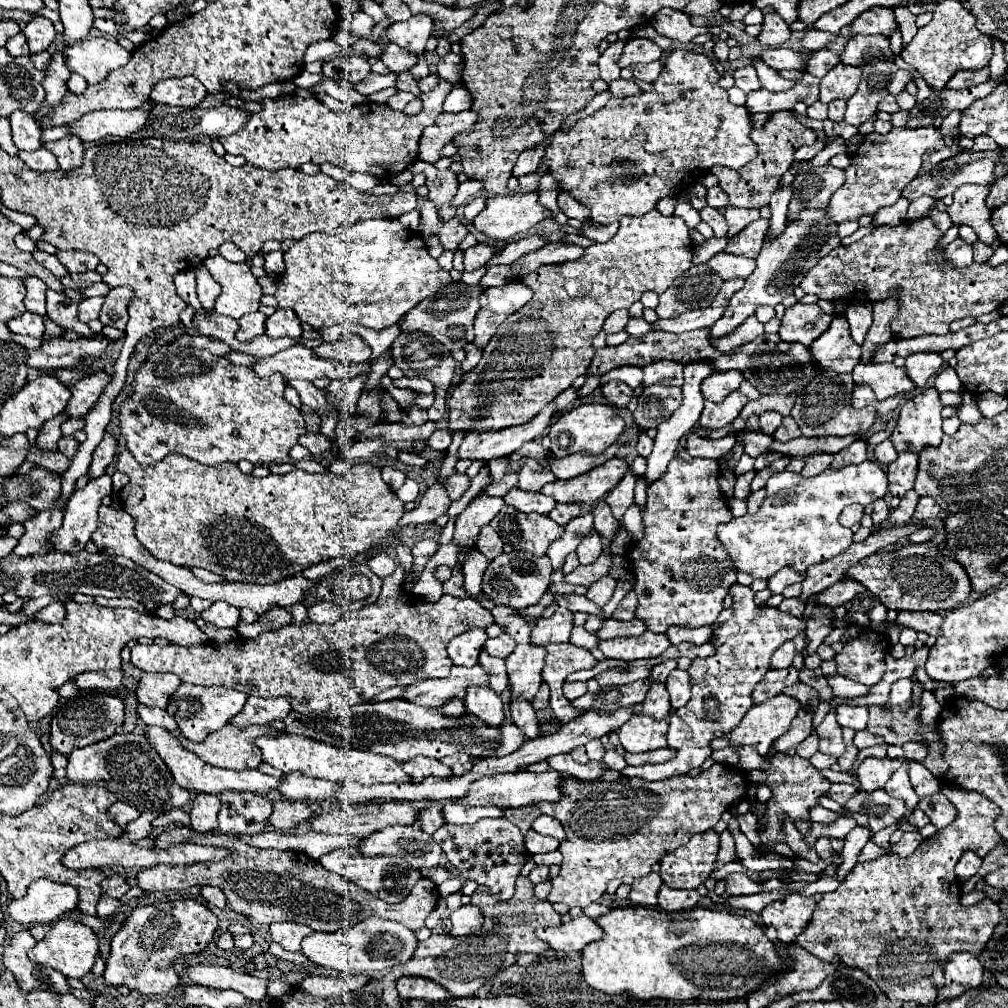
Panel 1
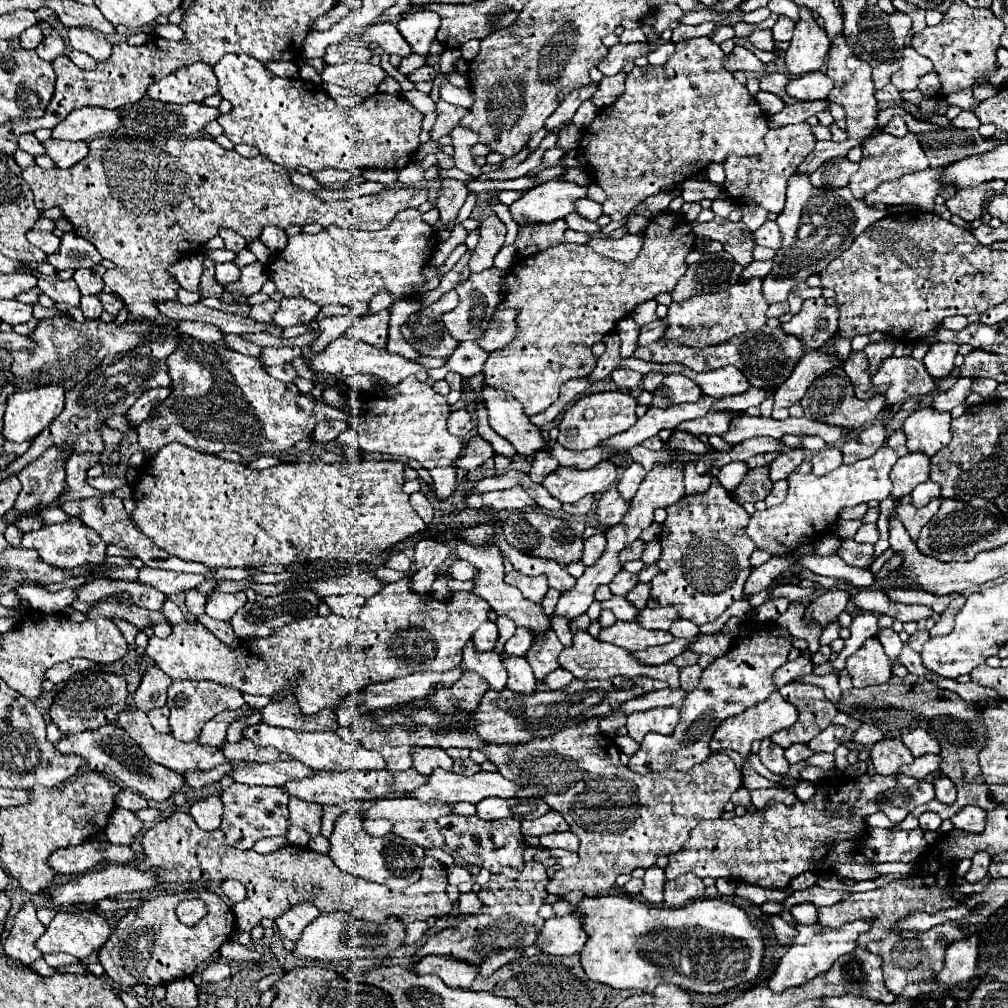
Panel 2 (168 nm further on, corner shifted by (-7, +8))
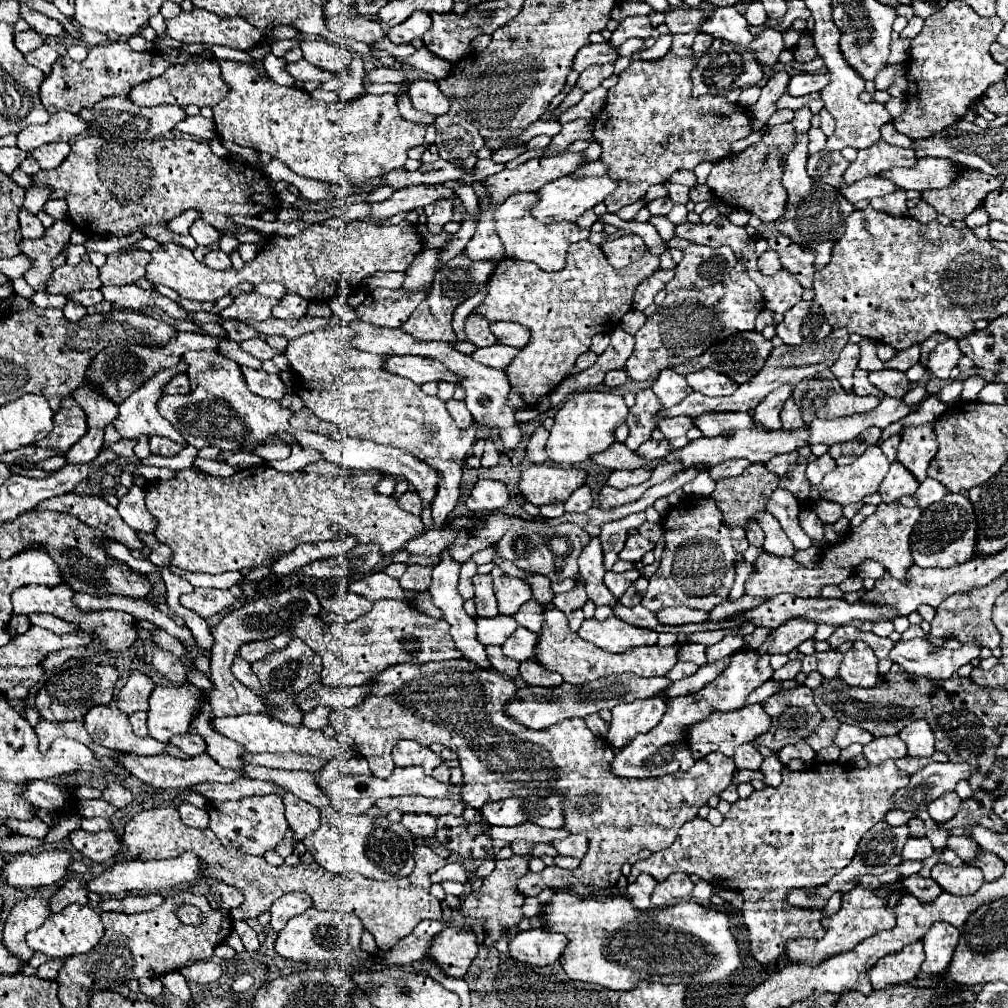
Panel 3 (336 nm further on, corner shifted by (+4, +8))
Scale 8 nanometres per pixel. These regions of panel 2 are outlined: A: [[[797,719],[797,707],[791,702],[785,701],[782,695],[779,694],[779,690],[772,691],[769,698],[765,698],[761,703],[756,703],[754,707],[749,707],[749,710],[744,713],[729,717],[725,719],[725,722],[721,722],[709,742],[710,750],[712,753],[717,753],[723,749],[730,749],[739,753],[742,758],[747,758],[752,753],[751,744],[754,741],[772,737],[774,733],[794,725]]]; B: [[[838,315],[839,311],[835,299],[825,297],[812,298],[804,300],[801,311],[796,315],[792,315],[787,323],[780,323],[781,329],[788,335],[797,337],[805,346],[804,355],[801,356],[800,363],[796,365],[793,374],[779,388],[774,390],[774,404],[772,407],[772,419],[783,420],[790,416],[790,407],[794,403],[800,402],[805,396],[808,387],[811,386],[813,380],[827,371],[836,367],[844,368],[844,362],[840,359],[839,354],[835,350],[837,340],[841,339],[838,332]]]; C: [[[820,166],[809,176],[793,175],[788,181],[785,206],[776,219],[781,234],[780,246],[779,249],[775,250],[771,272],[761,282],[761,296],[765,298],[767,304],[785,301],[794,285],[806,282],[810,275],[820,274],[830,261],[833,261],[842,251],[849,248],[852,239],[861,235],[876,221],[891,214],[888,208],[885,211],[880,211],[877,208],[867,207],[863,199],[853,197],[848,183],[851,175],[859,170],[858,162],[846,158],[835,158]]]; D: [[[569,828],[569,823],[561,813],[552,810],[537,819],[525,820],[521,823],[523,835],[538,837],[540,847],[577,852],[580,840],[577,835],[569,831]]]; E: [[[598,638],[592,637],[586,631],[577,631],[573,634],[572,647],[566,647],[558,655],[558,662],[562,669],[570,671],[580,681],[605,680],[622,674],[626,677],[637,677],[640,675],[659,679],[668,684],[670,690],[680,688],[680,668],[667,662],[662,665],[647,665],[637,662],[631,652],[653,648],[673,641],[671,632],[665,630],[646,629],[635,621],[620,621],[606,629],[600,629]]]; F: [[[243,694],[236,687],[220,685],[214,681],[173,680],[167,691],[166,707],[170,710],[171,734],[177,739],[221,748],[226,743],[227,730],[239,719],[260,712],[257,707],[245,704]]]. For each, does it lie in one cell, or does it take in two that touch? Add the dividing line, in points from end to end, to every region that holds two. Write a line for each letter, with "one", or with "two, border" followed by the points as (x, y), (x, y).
A: one
B: two, border (838, 332), (827, 338), (819, 346), (805, 349)
C: two, border (808, 176), (808, 180), (814, 186), (823, 188), (847, 187)
D: two, border (568, 831), (548, 832), (538, 837)
E: two, border (597, 638), (601, 641), (620, 646), (630, 652)
F: two, border (245, 704), (239, 708), (225, 710), (213, 716), (202, 727), (198, 740)

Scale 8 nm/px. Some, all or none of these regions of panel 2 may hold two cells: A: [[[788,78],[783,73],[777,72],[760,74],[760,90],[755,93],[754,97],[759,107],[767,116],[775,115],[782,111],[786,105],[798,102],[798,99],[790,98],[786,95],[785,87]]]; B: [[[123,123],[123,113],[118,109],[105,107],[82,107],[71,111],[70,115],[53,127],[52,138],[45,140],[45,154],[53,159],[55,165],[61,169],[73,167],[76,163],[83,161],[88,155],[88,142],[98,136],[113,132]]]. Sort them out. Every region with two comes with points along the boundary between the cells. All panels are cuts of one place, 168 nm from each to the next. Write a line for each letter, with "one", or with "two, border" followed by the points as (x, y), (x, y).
A: two, border (760, 90), (774, 92), (786, 104)
B: two, border (52, 138), (73, 141), (84, 140), (87, 142)

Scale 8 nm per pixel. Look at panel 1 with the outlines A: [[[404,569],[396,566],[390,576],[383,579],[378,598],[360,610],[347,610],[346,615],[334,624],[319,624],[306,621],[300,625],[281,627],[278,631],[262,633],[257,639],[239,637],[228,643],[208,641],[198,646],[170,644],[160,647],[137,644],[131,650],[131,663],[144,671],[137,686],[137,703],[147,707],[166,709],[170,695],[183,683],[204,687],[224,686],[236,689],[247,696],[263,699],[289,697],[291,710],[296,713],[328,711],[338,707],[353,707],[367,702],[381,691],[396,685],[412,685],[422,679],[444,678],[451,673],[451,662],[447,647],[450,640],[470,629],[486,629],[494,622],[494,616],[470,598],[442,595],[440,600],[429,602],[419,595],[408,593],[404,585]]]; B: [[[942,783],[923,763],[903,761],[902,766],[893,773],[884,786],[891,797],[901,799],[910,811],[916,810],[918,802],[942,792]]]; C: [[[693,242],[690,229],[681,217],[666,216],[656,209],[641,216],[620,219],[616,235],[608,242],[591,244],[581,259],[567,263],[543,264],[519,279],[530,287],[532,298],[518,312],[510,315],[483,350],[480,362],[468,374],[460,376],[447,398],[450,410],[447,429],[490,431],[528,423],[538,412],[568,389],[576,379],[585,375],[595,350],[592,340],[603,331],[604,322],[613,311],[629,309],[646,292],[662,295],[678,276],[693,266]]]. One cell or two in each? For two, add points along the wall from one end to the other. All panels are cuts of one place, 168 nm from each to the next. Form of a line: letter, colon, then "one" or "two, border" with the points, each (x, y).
A: two, border (144, 672), (172, 672), (180, 682)
B: two, border (906, 761), (911, 787), (920, 798)
C: one

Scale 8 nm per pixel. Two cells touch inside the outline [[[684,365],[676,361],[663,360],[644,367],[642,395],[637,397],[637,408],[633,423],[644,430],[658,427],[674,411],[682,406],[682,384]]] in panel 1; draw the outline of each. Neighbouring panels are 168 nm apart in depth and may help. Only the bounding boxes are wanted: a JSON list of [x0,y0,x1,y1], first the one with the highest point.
[[642,360,684,387],[633,385,682,430]]

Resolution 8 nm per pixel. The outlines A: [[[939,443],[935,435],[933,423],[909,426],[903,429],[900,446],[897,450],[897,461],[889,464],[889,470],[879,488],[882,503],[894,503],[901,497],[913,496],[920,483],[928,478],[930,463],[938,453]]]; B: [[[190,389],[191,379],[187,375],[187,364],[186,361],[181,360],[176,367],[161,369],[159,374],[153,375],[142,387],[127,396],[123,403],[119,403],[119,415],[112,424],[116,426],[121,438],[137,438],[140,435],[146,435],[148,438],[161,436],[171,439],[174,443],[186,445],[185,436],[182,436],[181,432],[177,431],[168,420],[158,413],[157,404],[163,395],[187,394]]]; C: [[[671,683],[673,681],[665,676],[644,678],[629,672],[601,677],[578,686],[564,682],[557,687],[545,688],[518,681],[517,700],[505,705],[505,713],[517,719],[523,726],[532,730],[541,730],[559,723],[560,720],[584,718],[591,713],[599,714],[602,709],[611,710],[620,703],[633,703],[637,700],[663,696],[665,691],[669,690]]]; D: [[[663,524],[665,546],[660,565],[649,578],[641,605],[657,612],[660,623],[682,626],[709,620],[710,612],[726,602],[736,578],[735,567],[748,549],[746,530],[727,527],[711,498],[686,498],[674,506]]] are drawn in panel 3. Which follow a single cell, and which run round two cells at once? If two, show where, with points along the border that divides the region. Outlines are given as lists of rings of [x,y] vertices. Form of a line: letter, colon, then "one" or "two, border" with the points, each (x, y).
A: two, border (897, 461), (909, 472), (920, 482)
B: two, border (186, 372), (176, 374), (163, 387), (163, 394)
C: one
D: two, border (657, 612), (661, 608), (677, 605), (685, 605), (709, 612)

